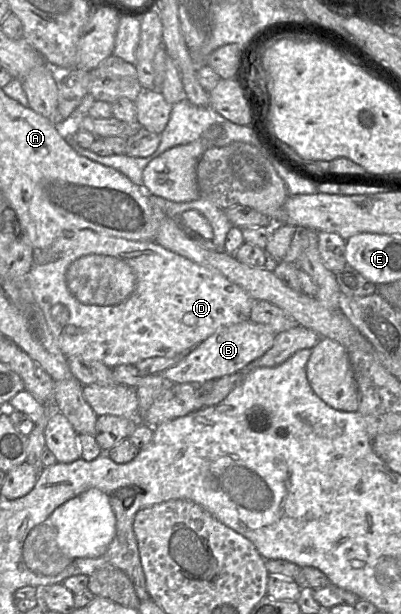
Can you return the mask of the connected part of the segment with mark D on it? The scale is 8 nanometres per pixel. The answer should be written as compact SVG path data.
M90 229L66 230L55 239L50 247L34 249L33 264L25 276L30 283L35 301L41 308L46 323L62 353L66 357L79 356L86 360L96 360L111 368L121 364L135 365L151 357L173 357L180 353L185 357L219 329L249 320L254 303L254 299L243 288L231 282L220 272L197 264L162 247L155 241L128 240L98 234Z

